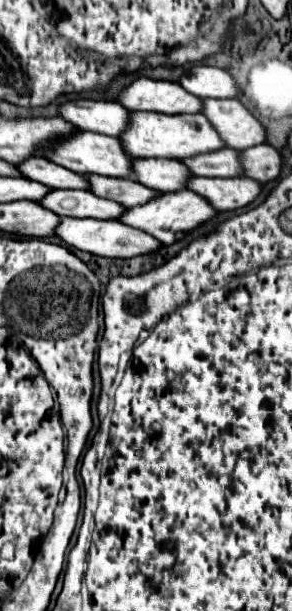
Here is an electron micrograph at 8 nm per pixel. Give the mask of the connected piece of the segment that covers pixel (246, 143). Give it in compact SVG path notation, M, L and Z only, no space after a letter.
M203 100L203 114L229 148L247 150L265 142L265 126L239 100Z

